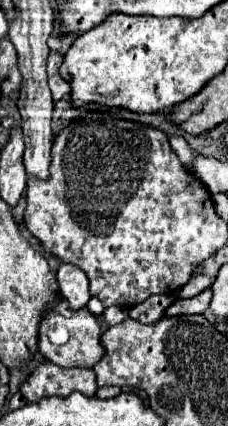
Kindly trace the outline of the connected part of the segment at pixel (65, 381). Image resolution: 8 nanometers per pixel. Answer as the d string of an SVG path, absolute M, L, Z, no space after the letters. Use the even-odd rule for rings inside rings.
M52 362L38 366L30 380L20 388L28 402L36 402L44 396L68 396L72 392L82 392L86 396L96 394L96 376L90 368L64 370Z

